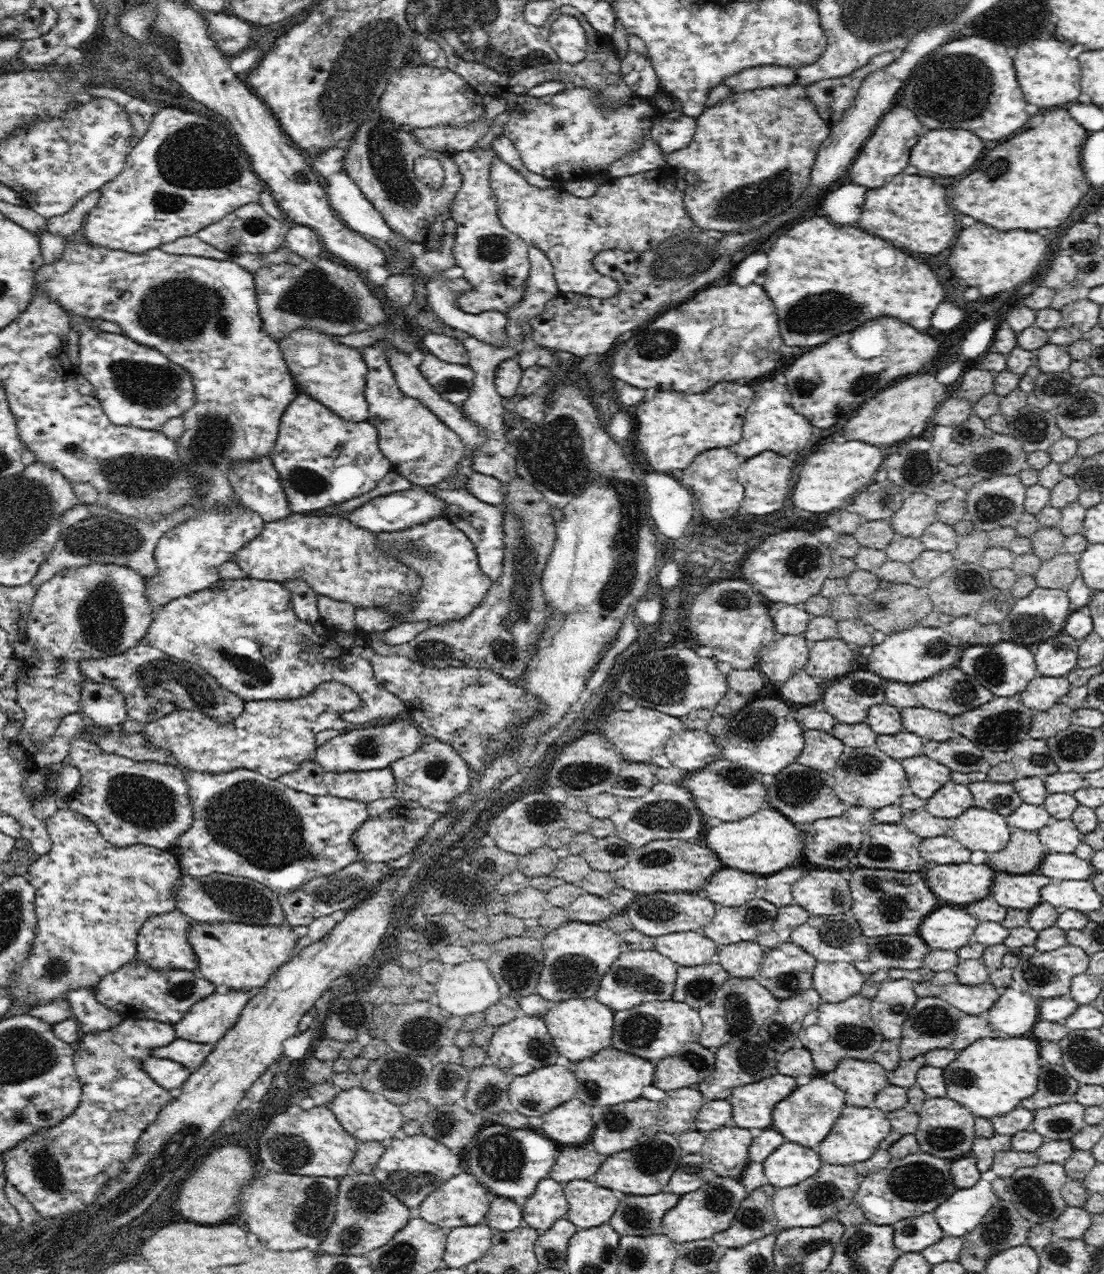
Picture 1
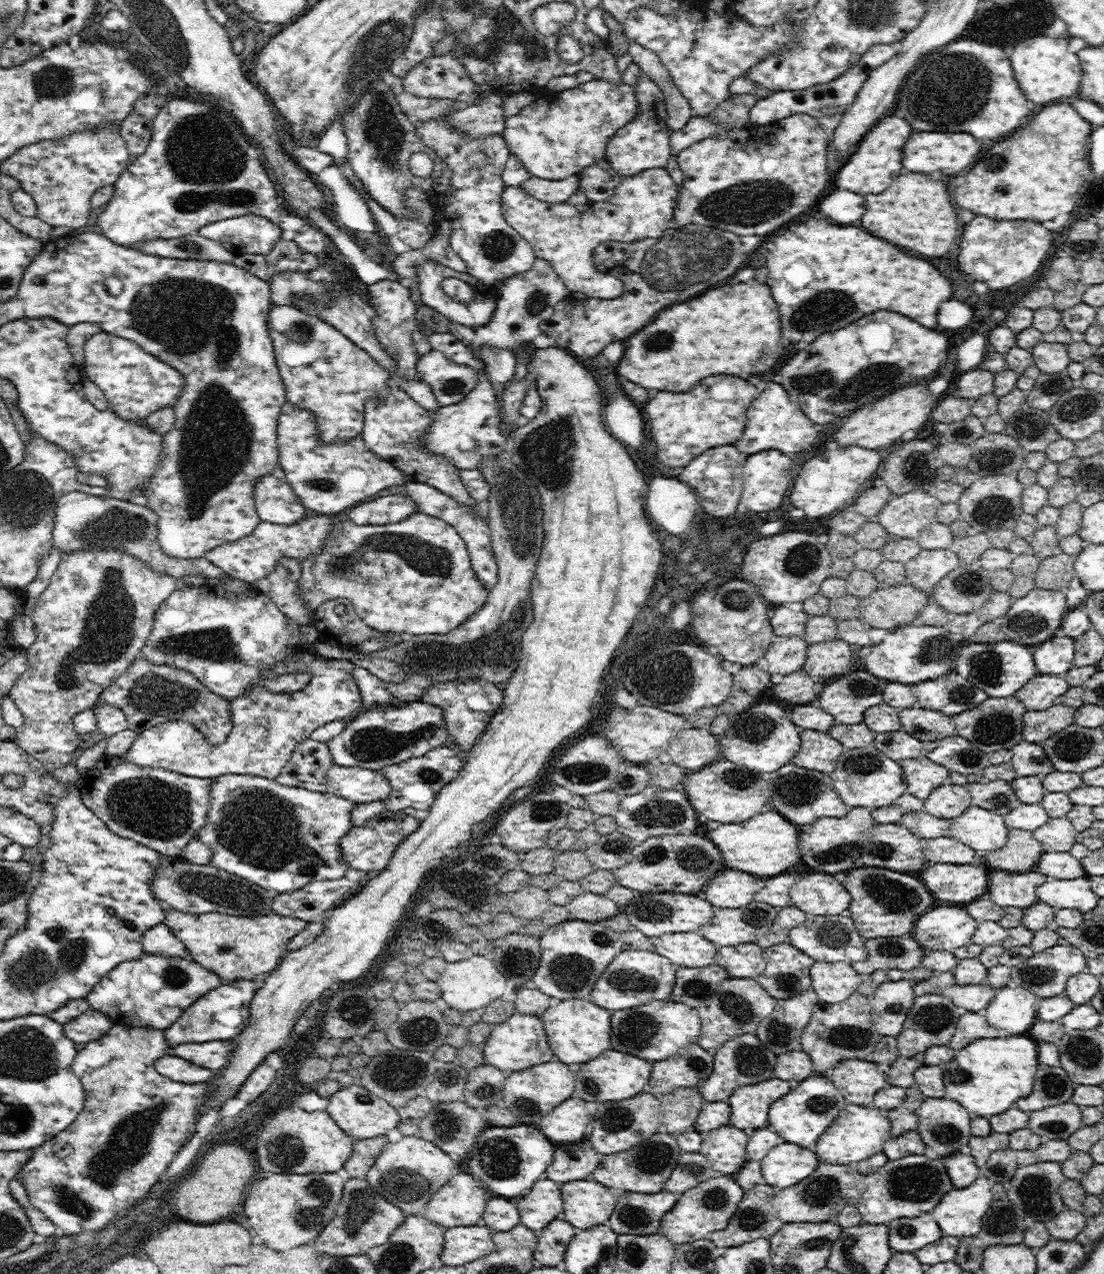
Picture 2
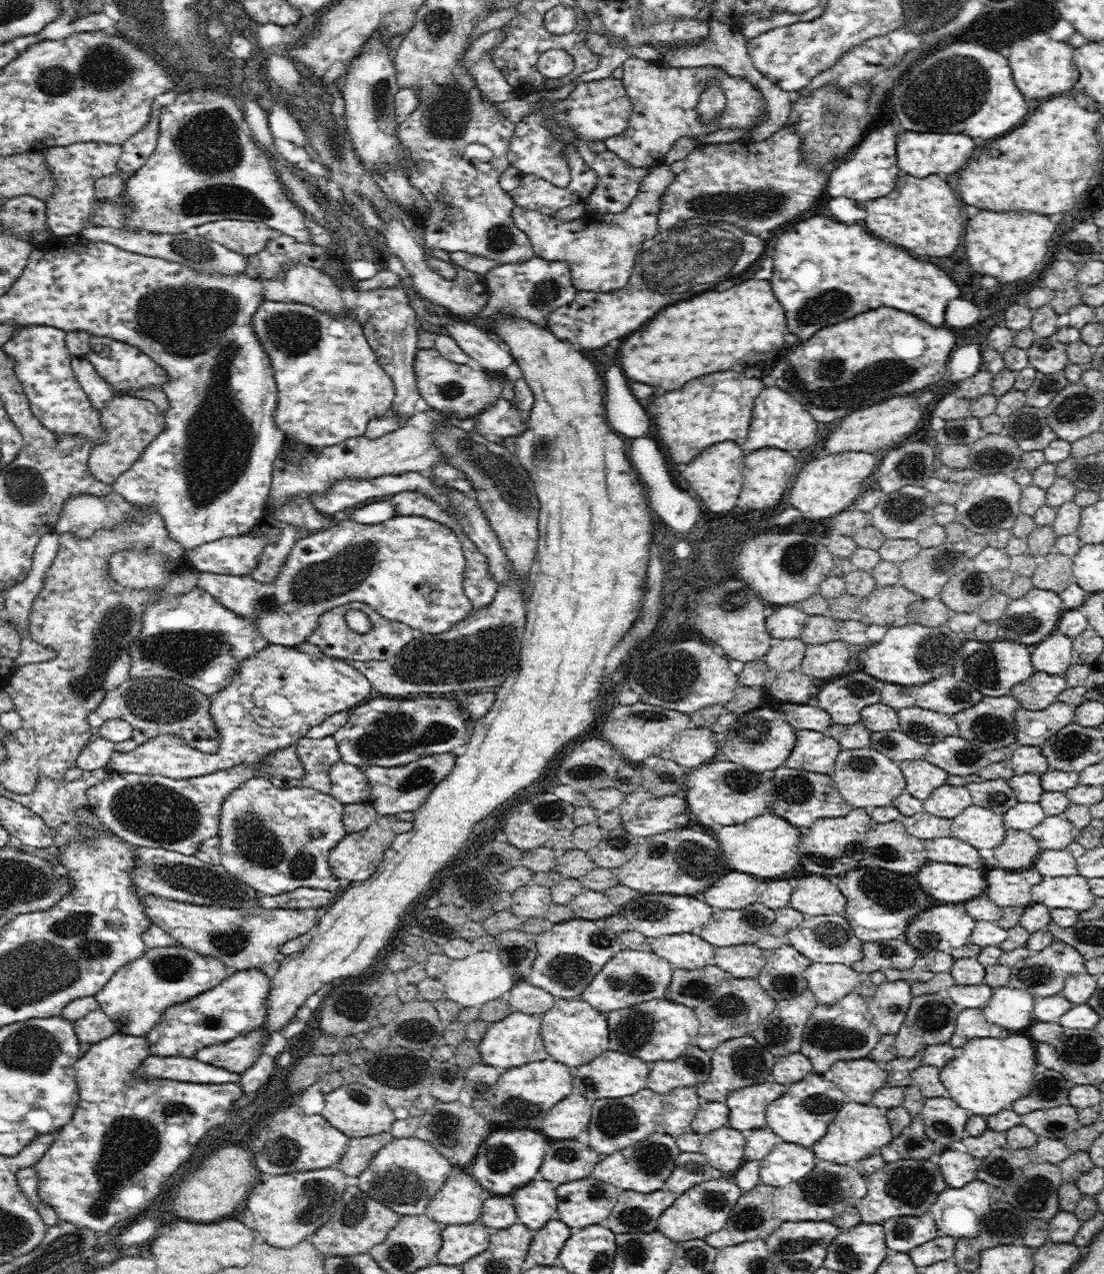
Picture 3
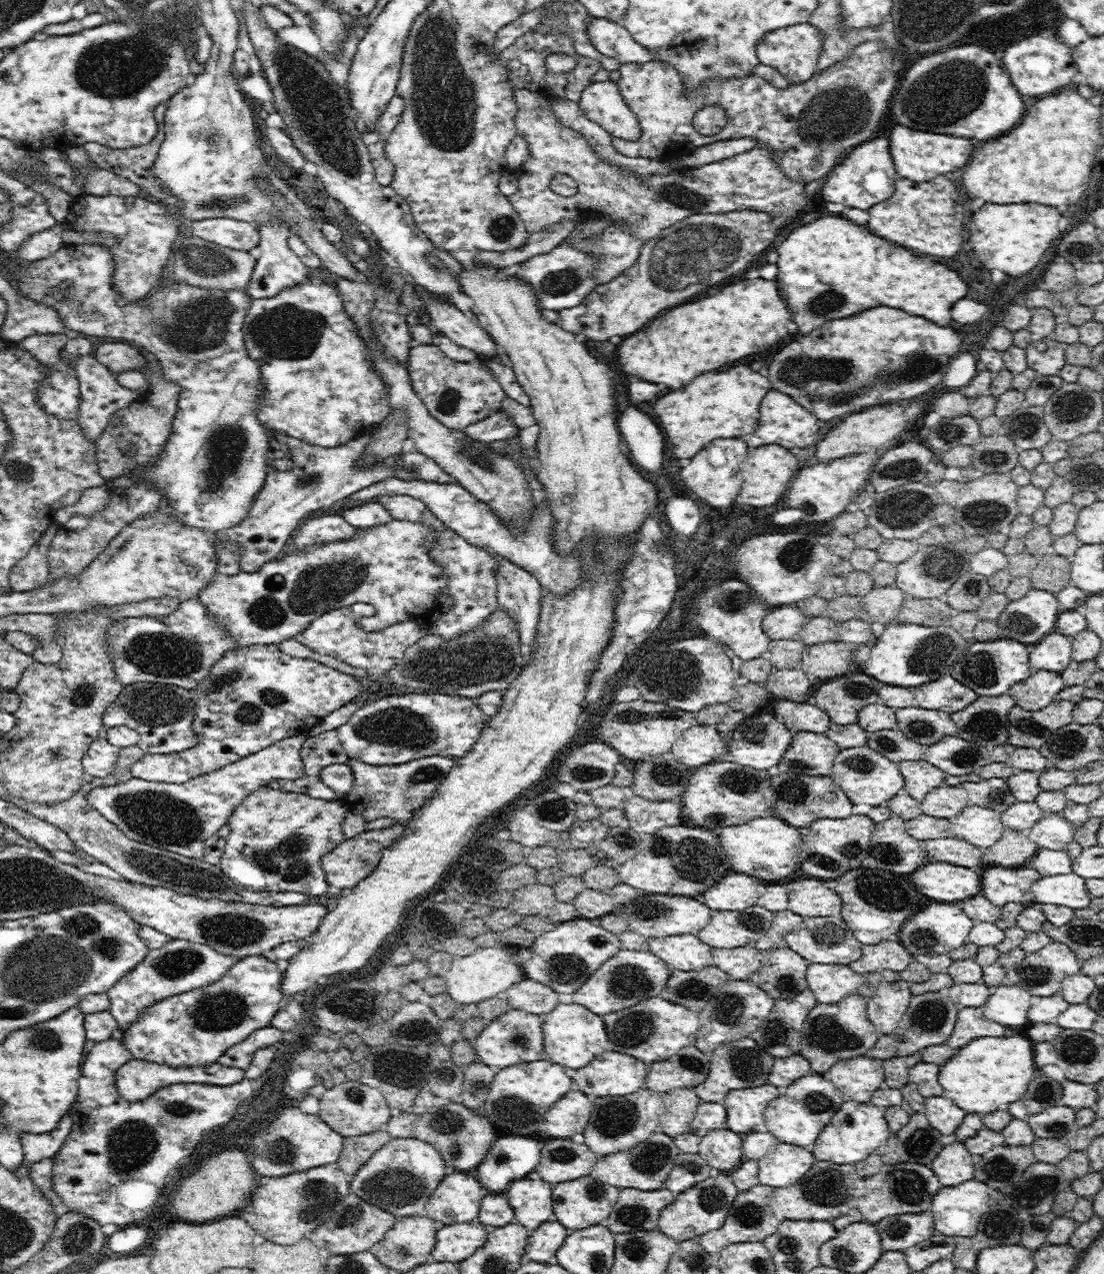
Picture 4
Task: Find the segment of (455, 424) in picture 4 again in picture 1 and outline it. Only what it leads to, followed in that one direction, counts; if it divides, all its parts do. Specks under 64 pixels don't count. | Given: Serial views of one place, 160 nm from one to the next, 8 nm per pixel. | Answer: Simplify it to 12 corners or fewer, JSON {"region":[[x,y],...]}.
{"region":[[428,353],[418,368],[452,404],[468,398],[475,377],[469,365]]}

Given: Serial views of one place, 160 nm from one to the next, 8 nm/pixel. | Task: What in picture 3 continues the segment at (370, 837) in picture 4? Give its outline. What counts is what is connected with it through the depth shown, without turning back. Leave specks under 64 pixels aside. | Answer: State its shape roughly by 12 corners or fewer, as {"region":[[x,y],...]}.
{"region":[[377,815],[330,851],[334,876],[370,878],[392,841],[413,827]]}

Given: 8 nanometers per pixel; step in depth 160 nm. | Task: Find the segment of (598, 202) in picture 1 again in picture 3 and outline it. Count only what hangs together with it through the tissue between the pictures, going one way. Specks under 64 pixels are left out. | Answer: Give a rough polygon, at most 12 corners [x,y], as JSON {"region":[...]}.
{"region":[[650,167],[624,212],[558,220],[512,208],[535,257],[576,290],[628,284],[675,176]]}

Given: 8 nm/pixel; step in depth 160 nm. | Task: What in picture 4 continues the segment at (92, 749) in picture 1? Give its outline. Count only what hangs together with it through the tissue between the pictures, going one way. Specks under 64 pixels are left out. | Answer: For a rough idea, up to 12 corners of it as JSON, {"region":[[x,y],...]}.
{"region":[[306,734],[180,784],[87,801],[126,837],[202,859],[250,792],[304,776]]}

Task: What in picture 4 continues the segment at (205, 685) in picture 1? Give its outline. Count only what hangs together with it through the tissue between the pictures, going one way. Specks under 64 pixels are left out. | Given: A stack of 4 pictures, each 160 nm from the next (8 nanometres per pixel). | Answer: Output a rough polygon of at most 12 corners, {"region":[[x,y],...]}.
{"region":[[175,684],[123,686],[102,723],[146,753],[196,746],[195,704]]}

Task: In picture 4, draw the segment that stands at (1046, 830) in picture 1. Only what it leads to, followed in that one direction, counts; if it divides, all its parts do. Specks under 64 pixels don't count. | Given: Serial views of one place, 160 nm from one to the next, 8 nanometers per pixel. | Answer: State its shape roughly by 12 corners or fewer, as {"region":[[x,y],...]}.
{"region":[[1063,812],[1049,813],[1032,825],[1029,839],[1061,851],[1076,829]]}

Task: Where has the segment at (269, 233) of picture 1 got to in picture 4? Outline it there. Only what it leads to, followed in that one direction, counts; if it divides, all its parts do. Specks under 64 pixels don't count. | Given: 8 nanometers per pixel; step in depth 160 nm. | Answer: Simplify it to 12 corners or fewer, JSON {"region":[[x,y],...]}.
{"region":[[222,217],[194,221],[202,240],[249,252],[259,246],[254,223]]}

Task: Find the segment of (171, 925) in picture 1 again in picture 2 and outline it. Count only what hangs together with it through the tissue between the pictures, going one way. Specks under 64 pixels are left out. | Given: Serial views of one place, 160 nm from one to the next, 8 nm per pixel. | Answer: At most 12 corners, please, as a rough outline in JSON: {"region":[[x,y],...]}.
{"region":[[163,922],[144,932],[143,953],[189,958]]}

